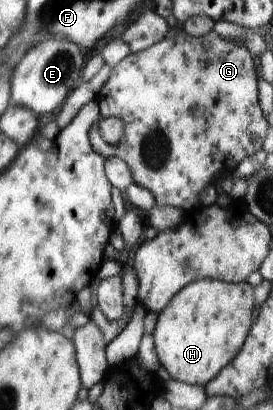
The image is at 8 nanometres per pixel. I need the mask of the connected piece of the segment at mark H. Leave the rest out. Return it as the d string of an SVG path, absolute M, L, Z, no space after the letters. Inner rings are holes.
M203 279L180 290L160 312L152 337L169 379L206 386L230 365L247 342L252 325L252 285Z

